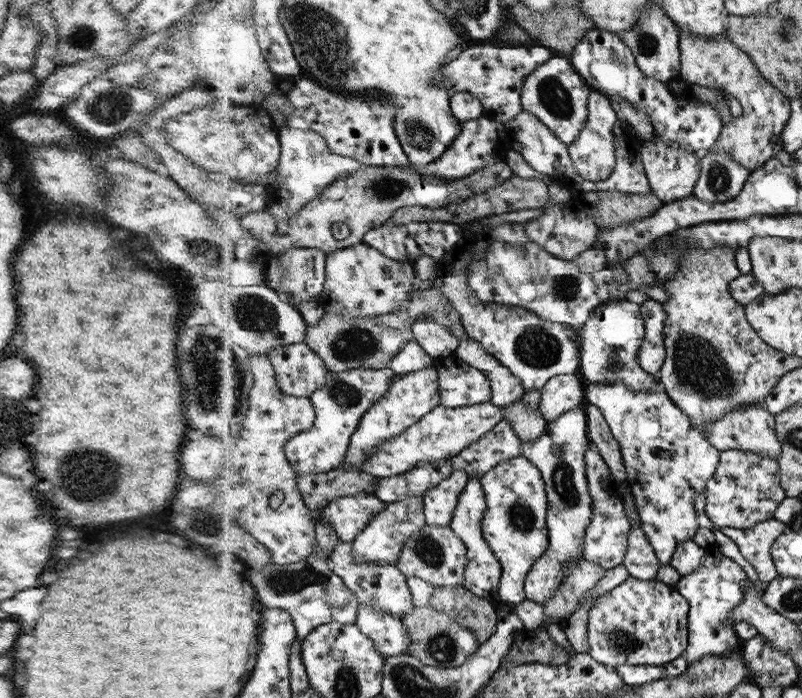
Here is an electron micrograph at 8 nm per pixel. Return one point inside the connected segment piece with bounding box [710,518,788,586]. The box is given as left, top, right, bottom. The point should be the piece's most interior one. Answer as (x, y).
(755, 543)

